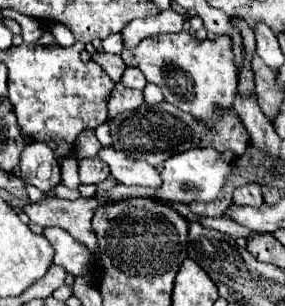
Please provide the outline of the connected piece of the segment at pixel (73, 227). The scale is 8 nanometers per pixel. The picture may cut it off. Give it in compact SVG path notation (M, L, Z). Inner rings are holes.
M43 197L41 201L29 201L21 207L21 211L29 217L31 223L41 227L61 227L71 233L77 241L81 241L93 255L97 255L97 237L91 233L91 217L99 205L111 201L99 201L95 197L77 199L77 201L61 201L55 197Z

